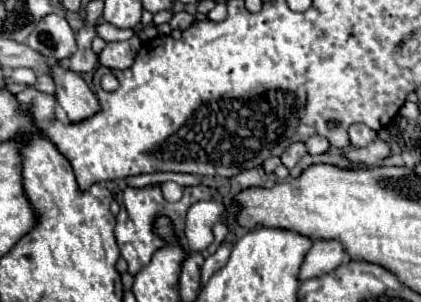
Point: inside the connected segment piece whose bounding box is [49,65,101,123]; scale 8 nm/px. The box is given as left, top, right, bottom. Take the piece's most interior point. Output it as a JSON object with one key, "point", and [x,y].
{"point":[74,96]}

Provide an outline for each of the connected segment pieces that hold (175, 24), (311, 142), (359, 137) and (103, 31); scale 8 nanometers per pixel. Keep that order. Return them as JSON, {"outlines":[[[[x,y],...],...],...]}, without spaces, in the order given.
{"outlines":[[[[181,11],[181,13],[175,13],[175,15],[173,15],[173,19],[169,21],[169,25],[171,25],[171,29],[185,31],[193,21],[195,21],[195,17],[193,17],[193,15],[189,15],[189,13]]],[[[313,135],[311,139],[305,141],[305,147],[307,147],[307,153],[311,155],[319,155],[319,153],[325,153],[329,149],[329,141],[321,135]]],[[[351,125],[349,127],[349,139],[353,147],[367,147],[377,137],[375,131],[371,131],[367,125]]],[[[97,23],[95,31],[97,31],[97,37],[101,37],[107,43],[109,41],[127,41],[135,35],[133,29],[117,29],[111,23]]]]}

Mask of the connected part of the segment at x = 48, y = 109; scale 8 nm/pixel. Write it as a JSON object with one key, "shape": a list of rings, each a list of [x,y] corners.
{"shape":[[[27,87],[25,91],[17,93],[23,111],[31,111],[37,125],[47,127],[55,119],[55,95],[47,95],[37,91],[35,87]]]}

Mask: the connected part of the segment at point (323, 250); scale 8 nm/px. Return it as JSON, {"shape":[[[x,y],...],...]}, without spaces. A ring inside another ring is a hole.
{"shape":[[[313,241],[311,249],[307,251],[301,269],[299,269],[299,281],[323,277],[331,273],[335,267],[339,267],[345,259],[345,251],[339,241]]]}

